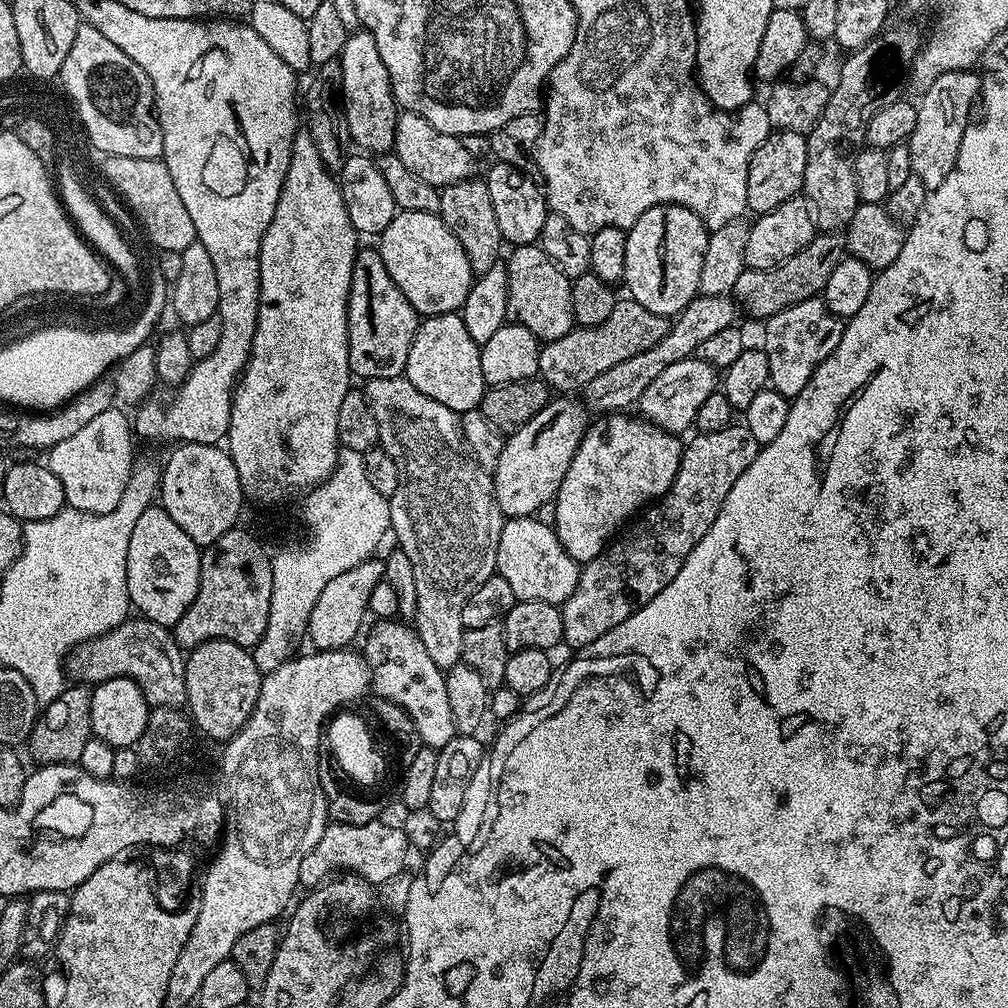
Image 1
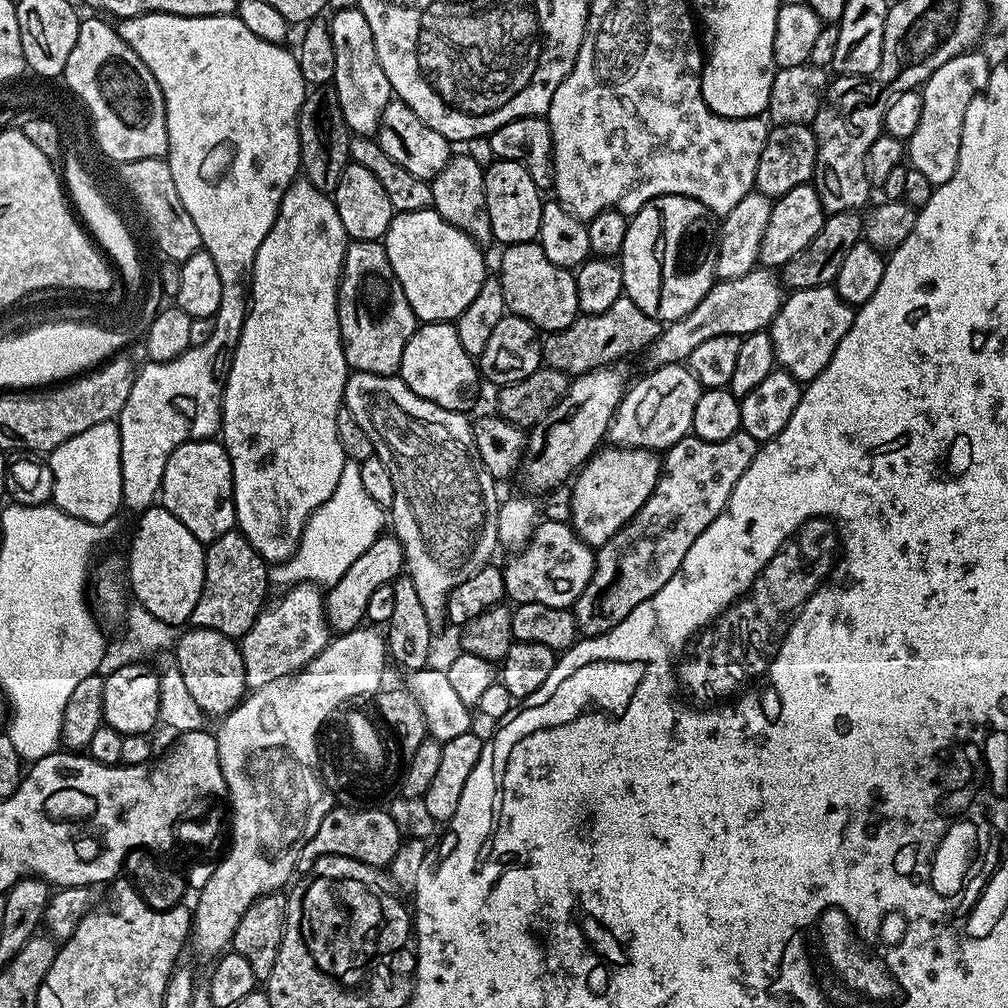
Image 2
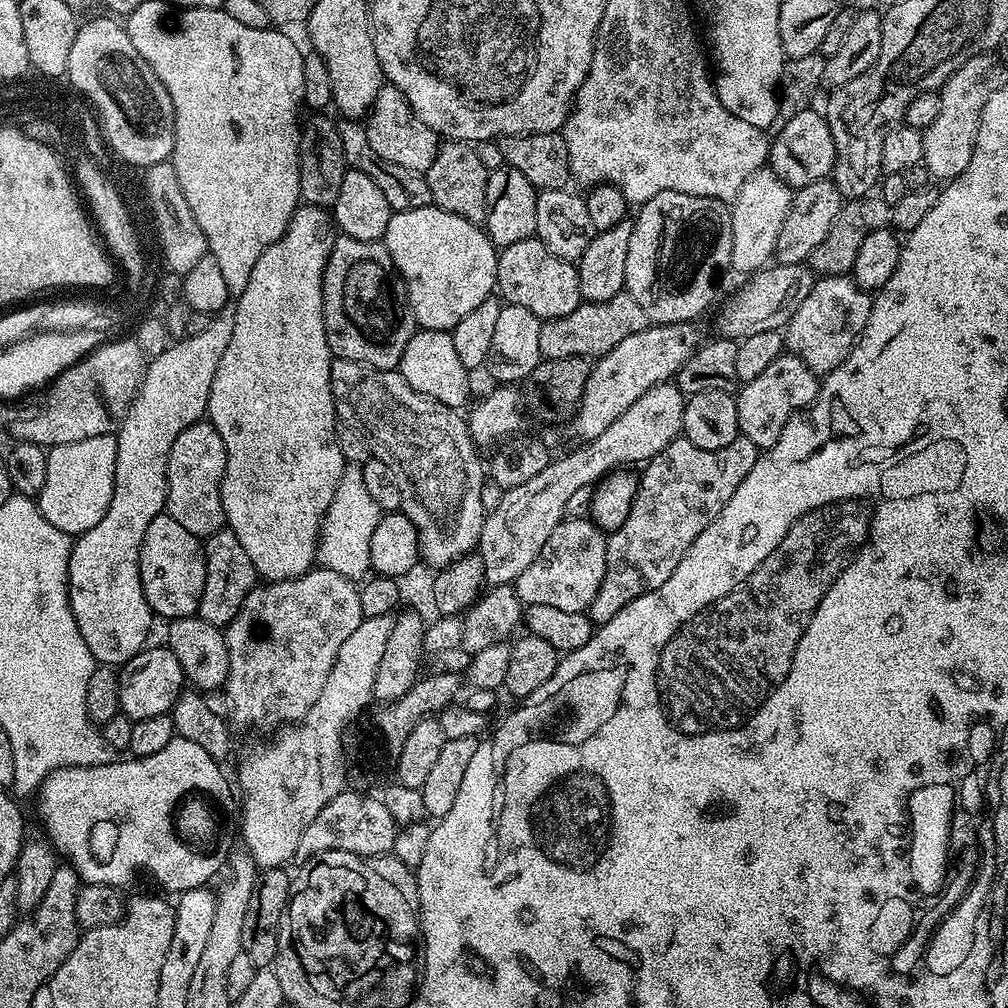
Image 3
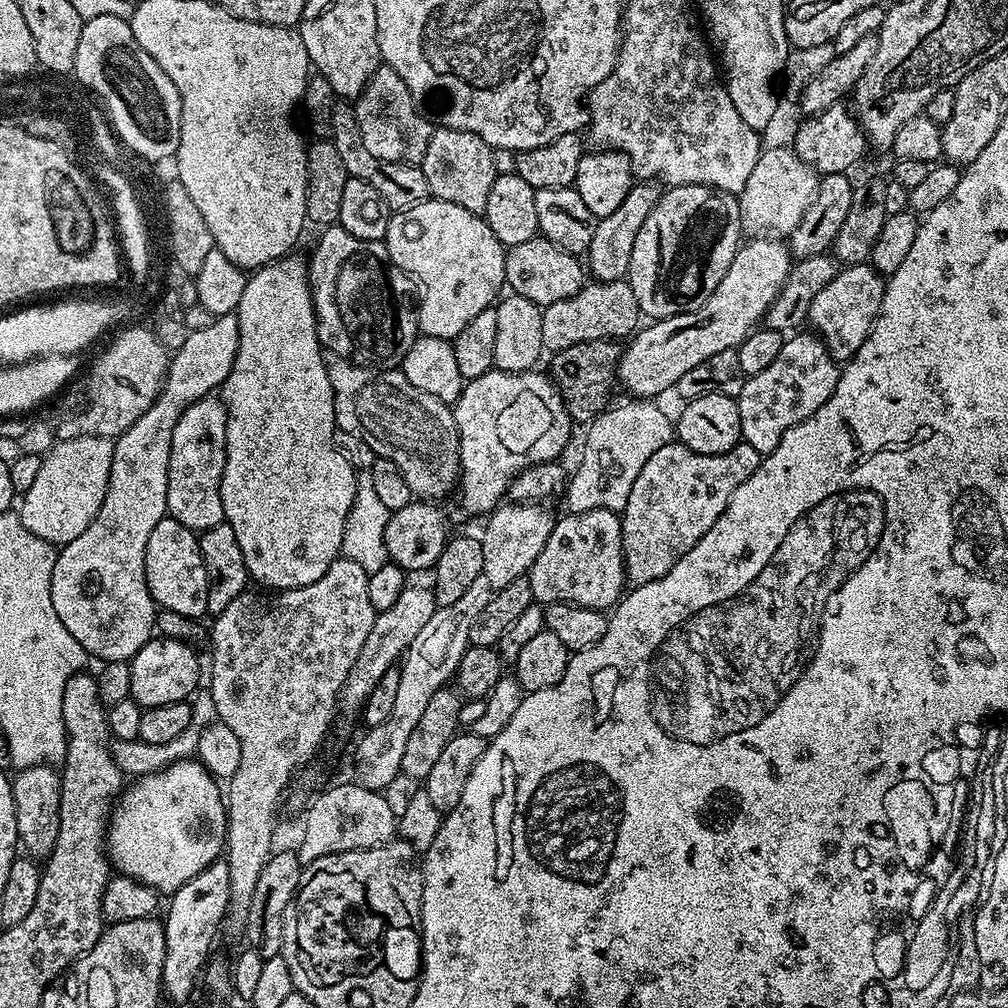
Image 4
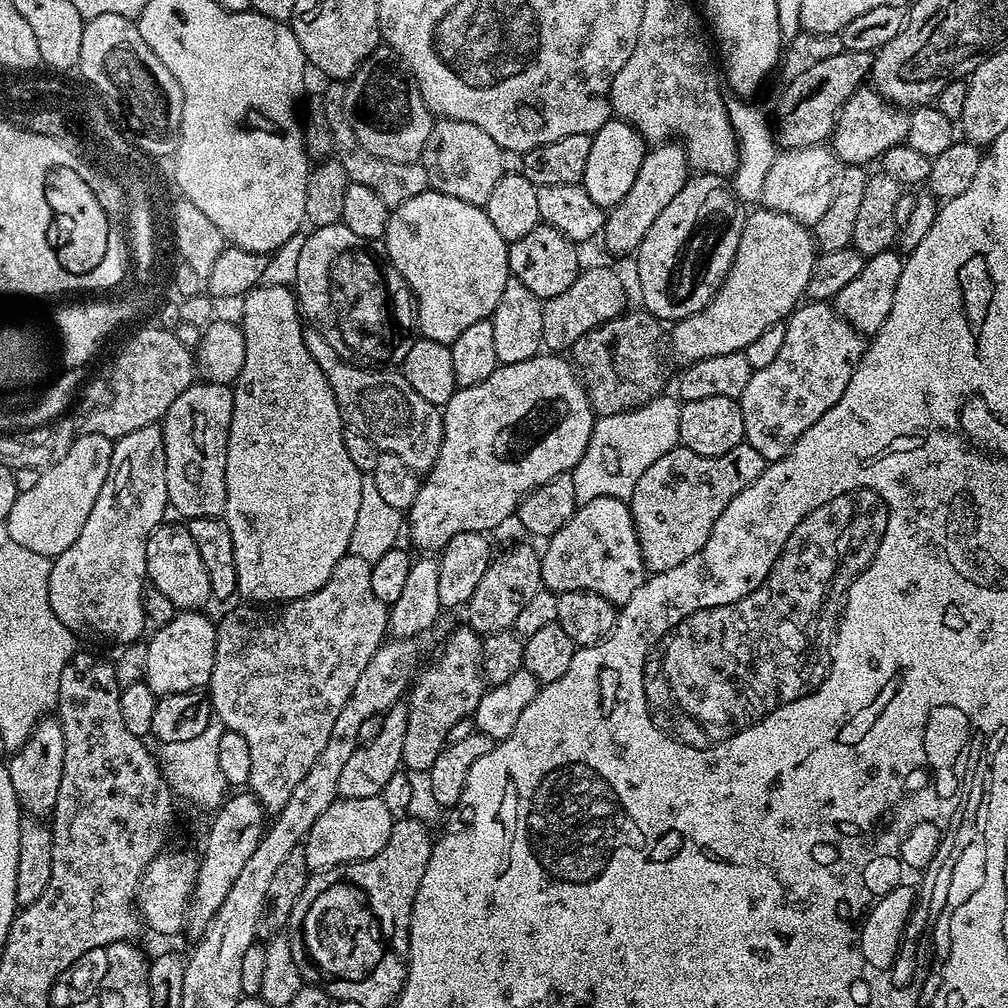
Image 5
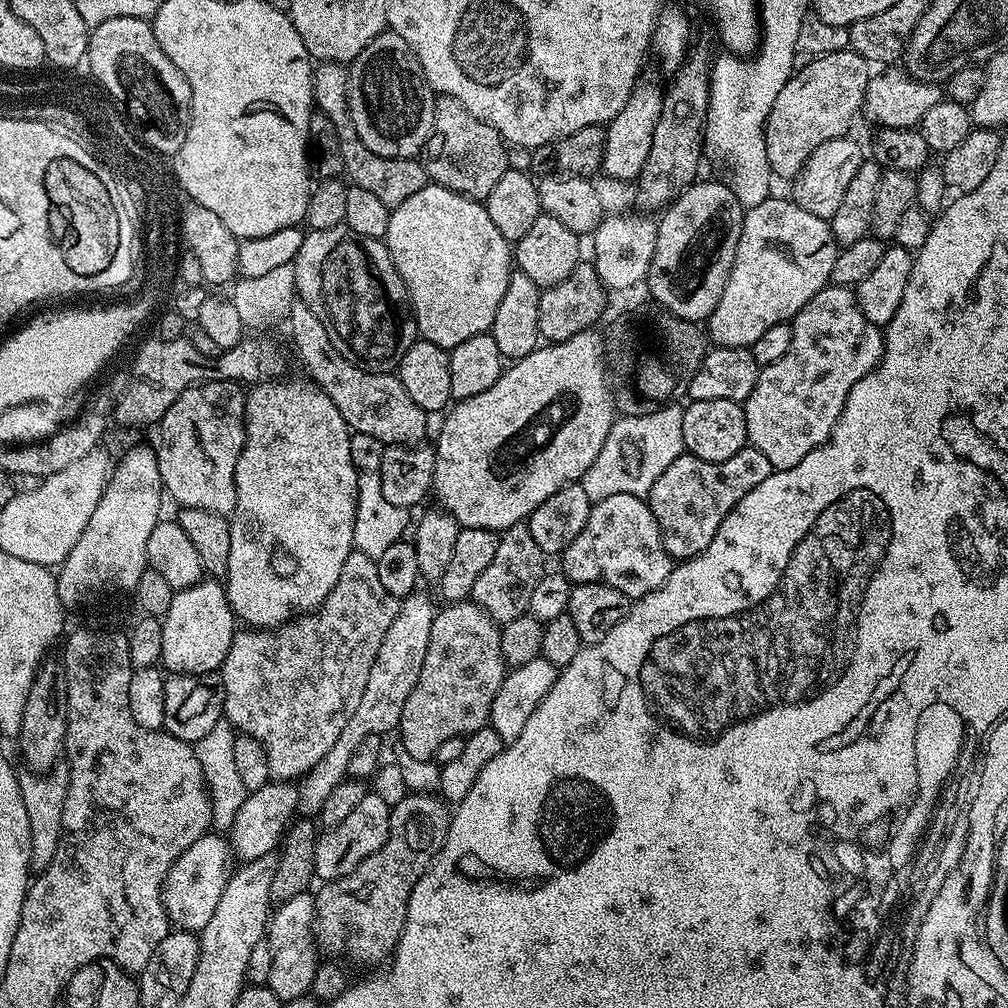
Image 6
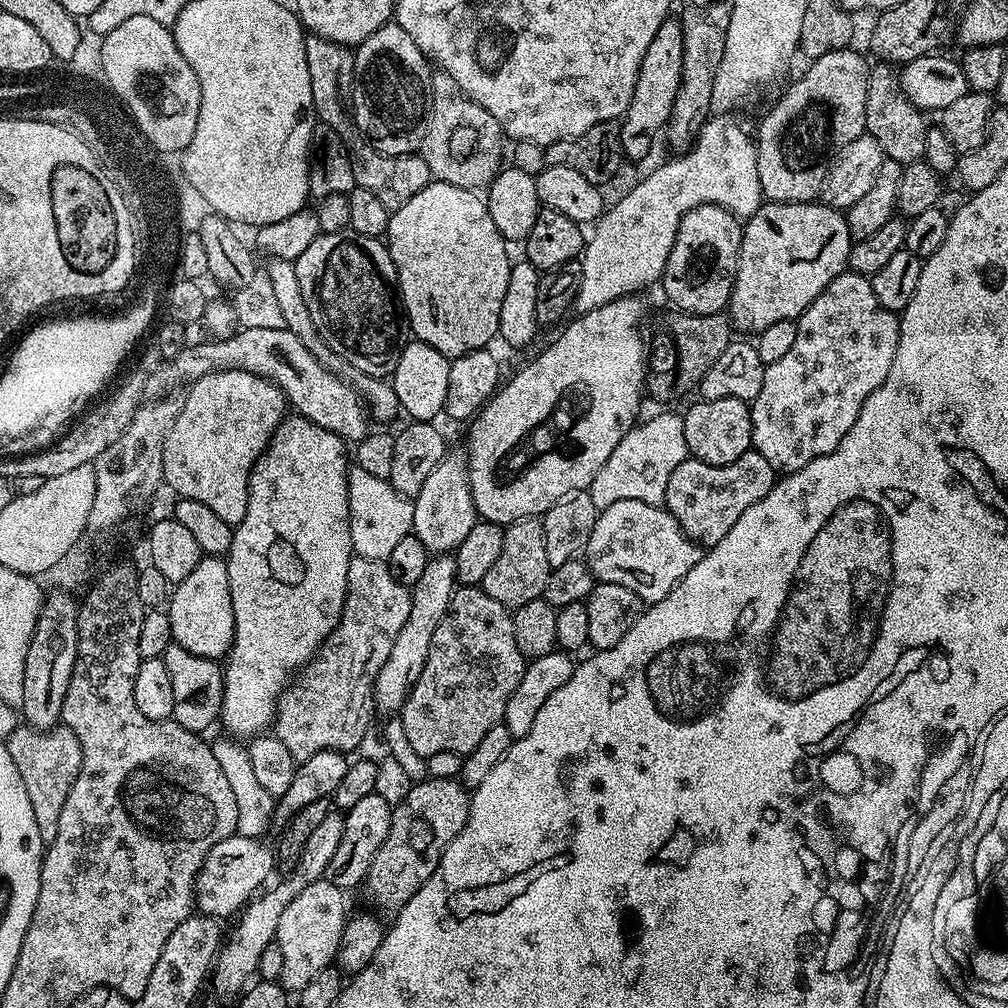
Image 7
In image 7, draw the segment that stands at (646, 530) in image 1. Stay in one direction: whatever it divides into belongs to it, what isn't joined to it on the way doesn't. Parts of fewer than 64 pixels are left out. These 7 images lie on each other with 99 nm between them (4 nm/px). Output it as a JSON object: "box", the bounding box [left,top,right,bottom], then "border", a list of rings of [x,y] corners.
{"box":[663,450,778,549],"border":[[[755,450],[742,454],[734,462],[726,466],[710,466],[706,462],[689,458],[670,474],[670,482],[666,482],[666,494],[663,507],[680,523],[682,530],[690,539],[705,549],[713,548],[742,518],[745,510],[750,510],[754,502],[766,498],[776,485],[778,473],[776,469],[762,458]]]}

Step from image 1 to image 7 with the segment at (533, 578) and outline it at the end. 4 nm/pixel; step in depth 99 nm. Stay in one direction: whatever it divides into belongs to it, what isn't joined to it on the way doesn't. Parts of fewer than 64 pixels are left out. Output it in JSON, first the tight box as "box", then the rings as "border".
{"box":[586,500,705,604],"border":[[[623,500],[614,502],[614,506],[599,509],[596,525],[586,545],[586,563],[599,583],[626,586],[626,590],[634,590],[640,600],[656,604],[666,598],[666,594],[670,594],[670,590],[674,590],[678,581],[690,574],[694,566],[698,566],[704,553],[705,549],[684,533],[680,523],[669,514],[667,508],[658,504]]]}

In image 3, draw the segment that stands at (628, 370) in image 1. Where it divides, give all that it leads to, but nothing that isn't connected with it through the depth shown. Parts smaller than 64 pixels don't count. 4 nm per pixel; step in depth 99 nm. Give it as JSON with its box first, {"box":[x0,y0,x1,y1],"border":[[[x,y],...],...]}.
{"box":[716,263,817,341],"border":[[[807,263],[778,264],[765,266],[753,272],[736,293],[732,300],[724,304],[720,317],[716,320],[716,328],[721,337],[741,341],[750,338],[750,334],[762,334],[762,330],[780,332],[794,318],[794,310],[802,306],[806,294],[815,286],[817,277]]]}

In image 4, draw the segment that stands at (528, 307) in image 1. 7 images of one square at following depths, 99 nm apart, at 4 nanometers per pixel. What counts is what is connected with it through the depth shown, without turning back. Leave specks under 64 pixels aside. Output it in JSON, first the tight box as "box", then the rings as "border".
{"box":[504,234,586,306],"border":[[[538,234],[526,242],[518,242],[518,246],[505,251],[504,279],[507,287],[515,295],[547,306],[554,302],[562,302],[562,298],[574,298],[574,294],[578,294],[578,290],[585,286],[586,268],[579,255],[562,250],[557,244]]]}

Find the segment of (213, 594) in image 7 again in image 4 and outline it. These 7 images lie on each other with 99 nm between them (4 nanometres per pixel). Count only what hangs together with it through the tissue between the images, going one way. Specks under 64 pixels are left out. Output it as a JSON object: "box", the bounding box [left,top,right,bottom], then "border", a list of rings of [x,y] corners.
{"box":[129,638,200,708],"border":[[[153,638],[134,654],[130,661],[129,697],[137,700],[141,708],[162,707],[187,701],[197,691],[200,680],[200,660],[191,643],[183,640]]]}

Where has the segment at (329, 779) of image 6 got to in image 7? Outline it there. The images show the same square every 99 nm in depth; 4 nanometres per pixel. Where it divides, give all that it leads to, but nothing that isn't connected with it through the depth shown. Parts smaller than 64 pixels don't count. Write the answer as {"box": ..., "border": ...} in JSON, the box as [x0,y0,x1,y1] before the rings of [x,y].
{"box":[372,555,457,713],"border":[[[433,555],[429,559],[426,571],[419,576],[418,582],[411,585],[410,615],[406,617],[406,626],[398,630],[398,638],[394,638],[394,646],[390,646],[390,658],[386,658],[386,666],[382,666],[382,670],[378,672],[376,685],[372,688],[377,713],[399,713],[408,701],[414,682],[418,682],[418,674],[422,674],[422,666],[430,650],[430,638],[434,638],[434,630],[438,630],[438,622],[442,622],[442,614],[446,614],[450,598],[457,587],[455,555]]]}

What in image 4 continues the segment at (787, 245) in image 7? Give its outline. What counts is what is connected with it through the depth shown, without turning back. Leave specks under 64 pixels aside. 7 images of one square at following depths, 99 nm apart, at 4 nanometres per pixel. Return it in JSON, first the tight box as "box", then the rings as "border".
{"box":[616,238,794,398],"border":[[[752,238],[749,241],[737,248],[734,262],[730,262],[730,270],[726,270],[726,278],[718,282],[718,290],[714,290],[698,310],[649,323],[649,328],[641,327],[623,345],[616,371],[621,389],[624,387],[636,398],[660,398],[656,396],[667,388],[668,391],[675,389],[678,378],[706,362],[710,354],[737,349],[756,331],[788,280],[794,257],[783,239]]]}

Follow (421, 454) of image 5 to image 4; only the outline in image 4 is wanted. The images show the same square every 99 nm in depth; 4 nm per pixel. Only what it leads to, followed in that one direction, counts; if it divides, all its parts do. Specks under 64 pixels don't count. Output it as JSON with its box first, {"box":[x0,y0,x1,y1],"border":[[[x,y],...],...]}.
{"box":[324,351,460,502],"border":[[[325,351],[324,365],[330,374],[330,386],[334,390],[334,414],[336,427],[342,431],[353,430],[356,424],[358,433],[377,458],[394,462],[398,470],[402,470],[402,478],[406,478],[406,486],[410,486],[413,497],[424,502],[440,502],[448,491],[457,487],[460,479],[460,435],[452,408],[438,402],[438,398],[430,398],[430,394],[422,394],[415,386],[406,382],[403,371],[362,368],[352,364],[338,354]]]}

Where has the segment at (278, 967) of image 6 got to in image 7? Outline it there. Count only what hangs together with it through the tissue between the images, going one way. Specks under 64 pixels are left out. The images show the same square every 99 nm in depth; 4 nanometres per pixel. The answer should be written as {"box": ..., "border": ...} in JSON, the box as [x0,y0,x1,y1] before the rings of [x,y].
{"box":[275,878,346,994],"border":[[[323,878],[310,882],[286,910],[282,910],[282,918],[278,918],[278,930],[276,931],[275,943],[282,950],[282,974],[278,983],[292,994],[299,994],[318,974],[322,974],[324,968],[329,967],[336,959],[336,951],[342,938],[346,911],[344,912],[345,893],[338,886],[334,886],[330,881]]]}

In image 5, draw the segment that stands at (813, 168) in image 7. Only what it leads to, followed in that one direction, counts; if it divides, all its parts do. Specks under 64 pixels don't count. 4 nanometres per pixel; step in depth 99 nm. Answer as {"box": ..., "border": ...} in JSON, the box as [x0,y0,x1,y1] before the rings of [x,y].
{"box":[774,52,873,149],"border":[[[843,52],[834,54],[834,58],[825,58],[798,74],[798,78],[787,81],[784,93],[776,104],[776,116],[780,119],[780,128],[775,129],[774,139],[781,149],[814,148],[823,145],[836,128],[836,117],[842,106],[869,79],[872,71],[873,53]]]}

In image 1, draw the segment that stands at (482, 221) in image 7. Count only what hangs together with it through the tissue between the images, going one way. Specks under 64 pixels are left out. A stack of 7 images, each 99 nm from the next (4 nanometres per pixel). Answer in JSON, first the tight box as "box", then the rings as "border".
{"box":[378,212,474,316],"border":[[[400,212],[378,237],[378,247],[394,286],[406,294],[406,302],[421,316],[459,312],[470,294],[474,273],[462,242],[435,212]]]}

